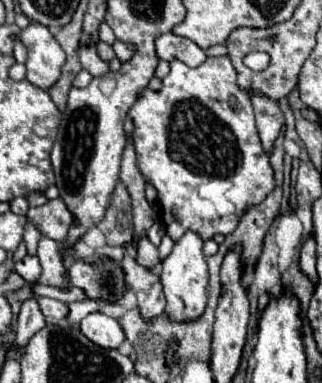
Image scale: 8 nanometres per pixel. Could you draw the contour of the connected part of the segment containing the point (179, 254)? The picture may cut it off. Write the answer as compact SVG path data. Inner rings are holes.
M187 231L175 243L171 255L161 265L161 283L167 299L165 313L177 321L197 319L197 315L201 315L207 305L207 281L209 281L209 273L207 273L207 261L203 255L203 239L197 233Z

